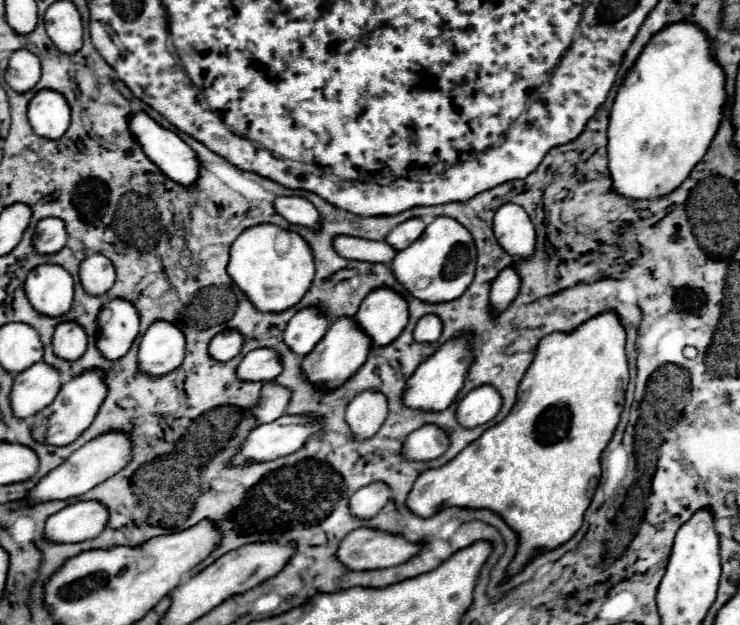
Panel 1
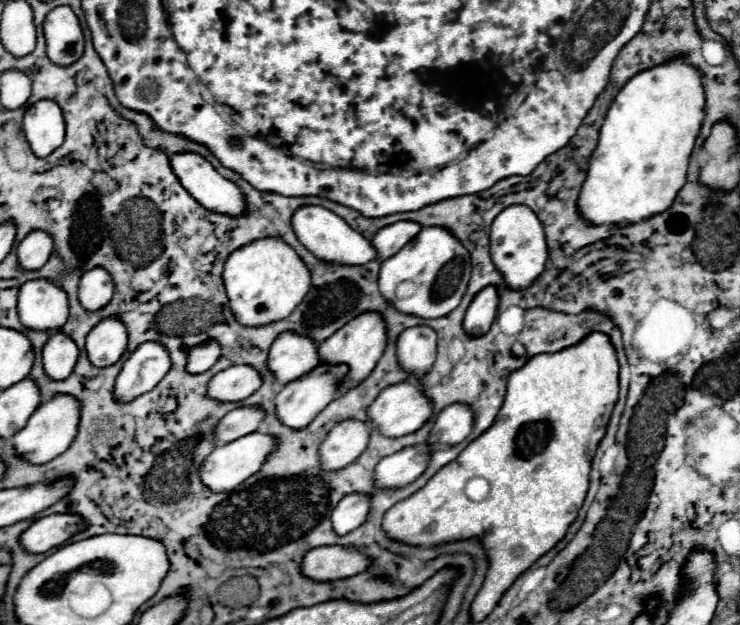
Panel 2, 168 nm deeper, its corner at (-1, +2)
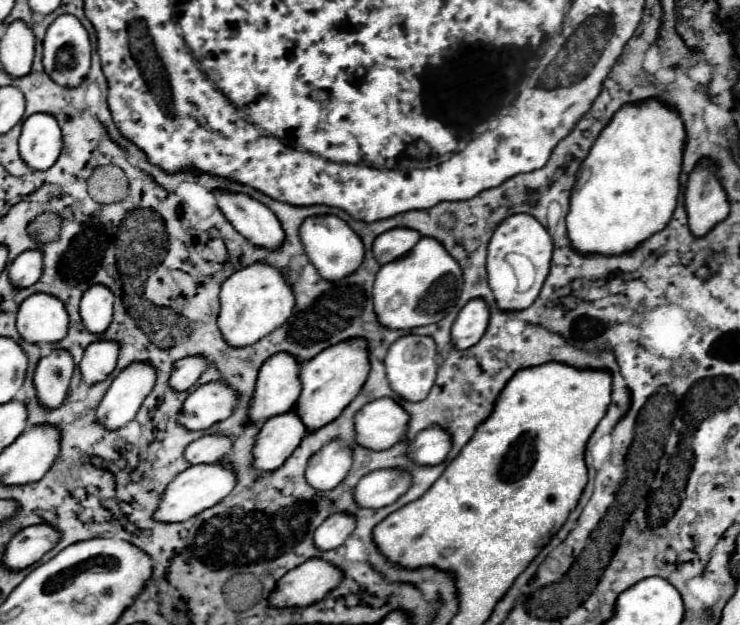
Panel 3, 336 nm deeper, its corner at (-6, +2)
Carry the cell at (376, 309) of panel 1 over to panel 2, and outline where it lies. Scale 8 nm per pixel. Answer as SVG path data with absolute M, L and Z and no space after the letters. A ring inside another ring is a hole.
M365 311L355 319L351 319L347 325L343 325L337 333L333 333L327 341L319 345L319 359L329 363L347 363L349 375L343 387L355 387L373 371L383 351L385 351L385 321L381 321L381 313Z

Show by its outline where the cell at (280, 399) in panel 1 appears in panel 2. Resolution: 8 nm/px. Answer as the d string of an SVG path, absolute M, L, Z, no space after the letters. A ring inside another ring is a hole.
M259 405L237 407L221 419L215 435L223 443L229 443L229 441L235 441L247 433L257 431L257 427L261 425L263 419L265 419L265 411Z

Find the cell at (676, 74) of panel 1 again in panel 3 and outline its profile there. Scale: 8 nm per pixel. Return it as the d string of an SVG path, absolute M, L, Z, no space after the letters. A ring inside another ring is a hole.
M648 99L644 103L624 105L602 129L588 157L580 165L578 177L586 175L588 179L570 197L570 209L566 215L570 249L578 255L626 255L648 237L662 231L676 209L684 139L686 131L682 119L662 101Z

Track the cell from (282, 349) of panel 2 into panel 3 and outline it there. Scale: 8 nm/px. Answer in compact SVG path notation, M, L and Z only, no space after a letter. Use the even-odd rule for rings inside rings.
M288 353L272 355L260 369L256 391L248 403L248 423L258 425L270 417L288 413L302 389L298 381L300 363Z

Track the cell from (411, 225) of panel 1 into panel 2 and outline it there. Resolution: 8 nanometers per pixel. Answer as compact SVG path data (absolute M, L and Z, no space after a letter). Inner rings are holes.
M397 221L393 225L383 227L375 237L373 237L373 247L379 253L379 259L387 259L395 255L403 245L407 245L417 233L421 231L421 225L415 221Z

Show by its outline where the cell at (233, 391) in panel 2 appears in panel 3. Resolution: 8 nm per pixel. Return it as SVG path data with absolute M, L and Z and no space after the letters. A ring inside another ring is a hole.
M222 381L206 383L188 395L176 421L188 431L204 431L214 423L230 417L236 401L238 395Z

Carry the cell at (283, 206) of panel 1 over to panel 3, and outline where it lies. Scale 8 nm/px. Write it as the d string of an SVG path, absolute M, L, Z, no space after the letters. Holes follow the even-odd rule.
M336 215L308 217L300 227L300 239L310 263L318 269L320 277L326 281L340 281L362 265L364 245L360 237Z

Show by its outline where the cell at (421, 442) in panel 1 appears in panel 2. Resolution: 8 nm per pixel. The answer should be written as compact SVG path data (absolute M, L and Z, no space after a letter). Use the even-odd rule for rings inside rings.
M411 445L393 455L387 455L375 467L375 485L377 487L405 487L415 481L429 465L429 445Z

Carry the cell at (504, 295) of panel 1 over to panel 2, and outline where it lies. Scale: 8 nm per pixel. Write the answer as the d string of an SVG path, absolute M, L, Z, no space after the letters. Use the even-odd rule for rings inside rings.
M489 285L483 291L479 291L473 299L473 303L469 305L465 319L463 319L463 327L471 337L479 337L485 335L491 329L491 323L497 317L497 309L499 309L499 293L497 287Z

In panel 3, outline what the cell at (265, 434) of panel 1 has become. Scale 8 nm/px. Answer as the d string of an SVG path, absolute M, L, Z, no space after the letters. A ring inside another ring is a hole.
M212 463L212 465L192 465L186 471L182 471L178 477L174 477L166 491L160 497L158 509L154 511L154 521L162 521L162 523L182 523L188 521L190 517L198 515L200 511L216 505L218 501L222 501L234 487L236 483L236 475L228 469L224 469L220 463Z

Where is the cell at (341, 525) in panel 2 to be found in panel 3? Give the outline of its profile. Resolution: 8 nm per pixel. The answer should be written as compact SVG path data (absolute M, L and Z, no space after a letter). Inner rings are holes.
M336 513L330 515L316 531L314 531L314 545L320 551L330 551L340 547L350 533L354 531L354 517L346 513Z

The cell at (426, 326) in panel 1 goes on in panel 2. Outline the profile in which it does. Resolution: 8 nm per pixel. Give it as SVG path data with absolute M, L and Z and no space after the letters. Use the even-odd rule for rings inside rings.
M427 325L405 329L397 339L397 359L405 371L425 375L437 355L437 333Z

